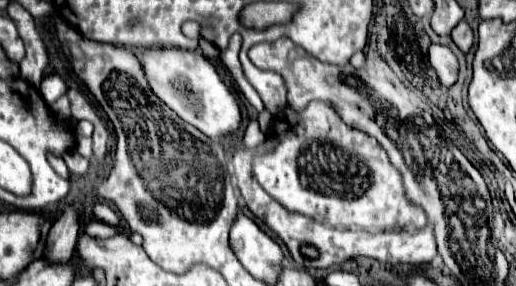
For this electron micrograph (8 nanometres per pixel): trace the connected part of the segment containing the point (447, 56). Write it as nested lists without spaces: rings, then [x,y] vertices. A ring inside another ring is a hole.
[[[430,44],[428,48],[428,60],[432,64],[432,68],[438,74],[438,82],[442,86],[452,86],[458,78],[458,60],[454,56],[454,52],[448,46],[442,44]]]

